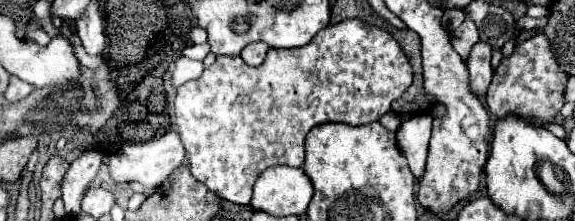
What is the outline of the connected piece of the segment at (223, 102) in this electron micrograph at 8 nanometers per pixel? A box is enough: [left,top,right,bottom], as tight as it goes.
[176,19,412,205]

